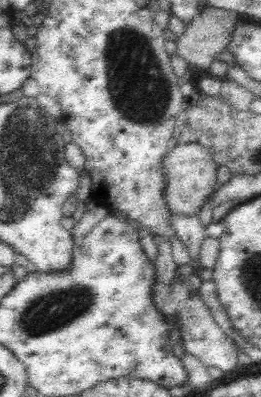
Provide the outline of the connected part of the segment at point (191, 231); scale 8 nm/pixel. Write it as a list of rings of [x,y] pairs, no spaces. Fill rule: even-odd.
[[[170,211],[170,224],[177,236],[177,239],[186,245],[188,252],[193,259],[191,266],[200,266],[199,253],[201,243],[207,239],[207,227],[204,226],[196,215],[186,215],[184,213],[174,213]]]

